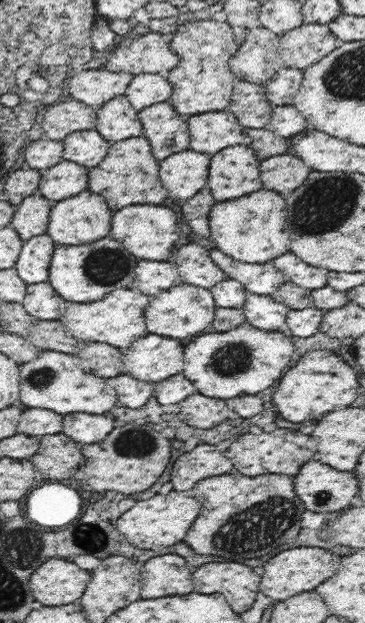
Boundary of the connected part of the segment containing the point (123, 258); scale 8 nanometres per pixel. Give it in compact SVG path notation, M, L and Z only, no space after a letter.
M101 238L78 246L55 245L47 281L66 302L94 302L118 288L134 288L137 261L118 240L112 238Z

